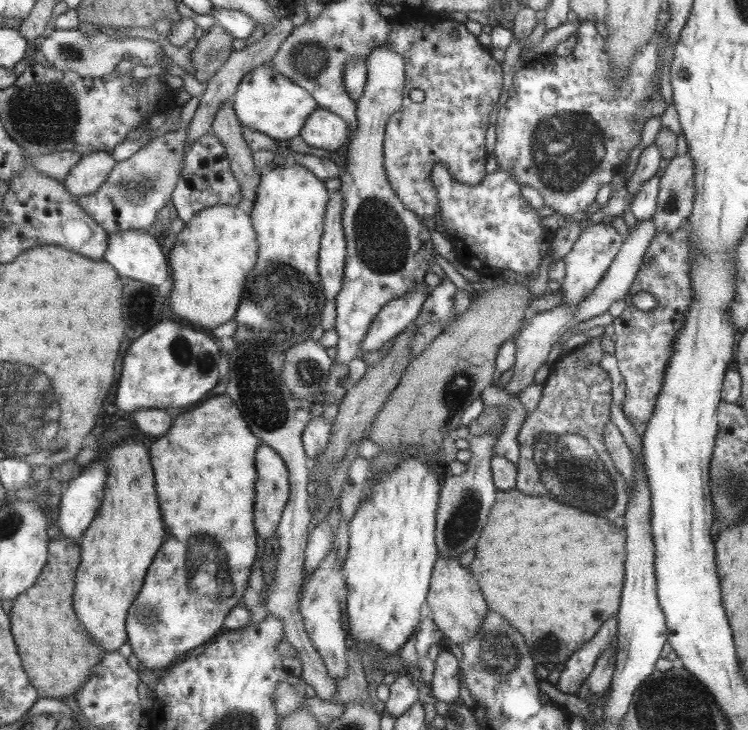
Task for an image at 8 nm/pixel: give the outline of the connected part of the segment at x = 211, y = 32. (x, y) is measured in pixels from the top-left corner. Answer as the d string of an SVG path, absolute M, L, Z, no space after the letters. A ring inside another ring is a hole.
M217 24L203 32L191 57L194 77L199 82L205 84L218 71L221 62L230 55L232 40L232 36Z

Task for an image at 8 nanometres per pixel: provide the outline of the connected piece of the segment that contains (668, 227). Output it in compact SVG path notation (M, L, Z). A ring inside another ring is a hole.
M675 155L660 176L656 209L651 216L656 233L668 233L685 224L692 211L695 191L691 156Z

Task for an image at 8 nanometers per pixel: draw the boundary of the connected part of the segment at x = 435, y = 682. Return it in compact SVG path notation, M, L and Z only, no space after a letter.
M442 647L434 660L434 671L430 680L432 695L445 704L453 704L459 697L463 697L463 690L457 672L459 665L453 654Z

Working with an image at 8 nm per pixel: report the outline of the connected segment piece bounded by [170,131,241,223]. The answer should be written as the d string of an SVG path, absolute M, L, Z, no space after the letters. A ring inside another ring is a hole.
M211 131L191 144L180 163L179 178L170 194L170 201L179 220L187 223L195 213L217 204L237 206L241 197L238 182L231 172L225 149Z

